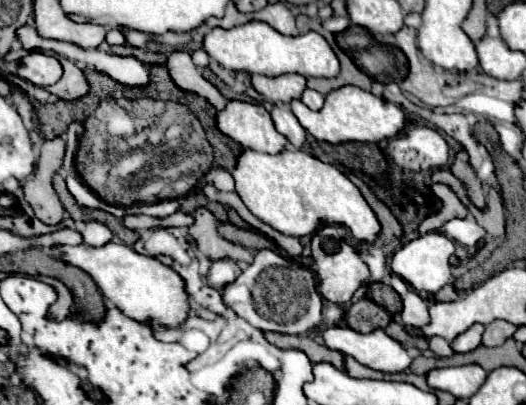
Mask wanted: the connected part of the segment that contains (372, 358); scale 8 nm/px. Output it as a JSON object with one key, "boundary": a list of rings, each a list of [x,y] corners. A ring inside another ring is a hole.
{"boundary":[[[329,327],[321,331],[321,339],[329,349],[351,355],[361,365],[383,373],[401,373],[413,361],[409,351],[399,341],[385,335],[383,329],[363,335],[349,327]]]}

